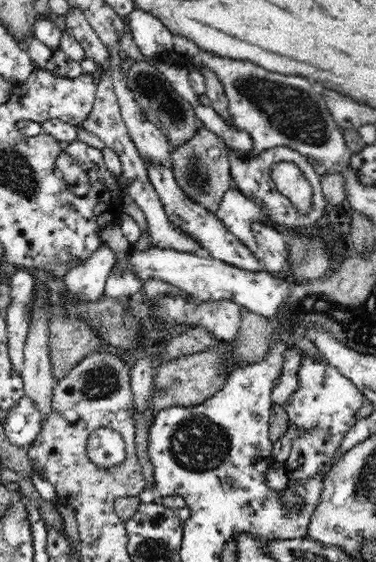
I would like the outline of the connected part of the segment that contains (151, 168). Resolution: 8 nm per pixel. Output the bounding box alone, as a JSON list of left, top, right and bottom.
[145,162,265,271]

